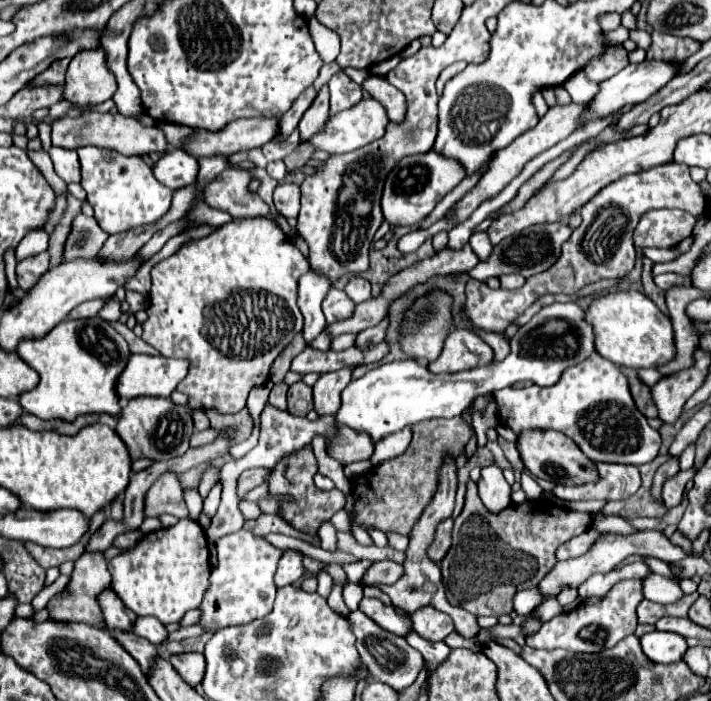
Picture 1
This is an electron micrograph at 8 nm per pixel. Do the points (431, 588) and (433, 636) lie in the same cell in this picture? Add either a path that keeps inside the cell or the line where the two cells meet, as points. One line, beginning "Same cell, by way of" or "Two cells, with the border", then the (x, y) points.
Two cells, with the border (409, 615), (422, 608), (431, 606), (433, 609), (448, 614), (452, 619), (455, 631)

